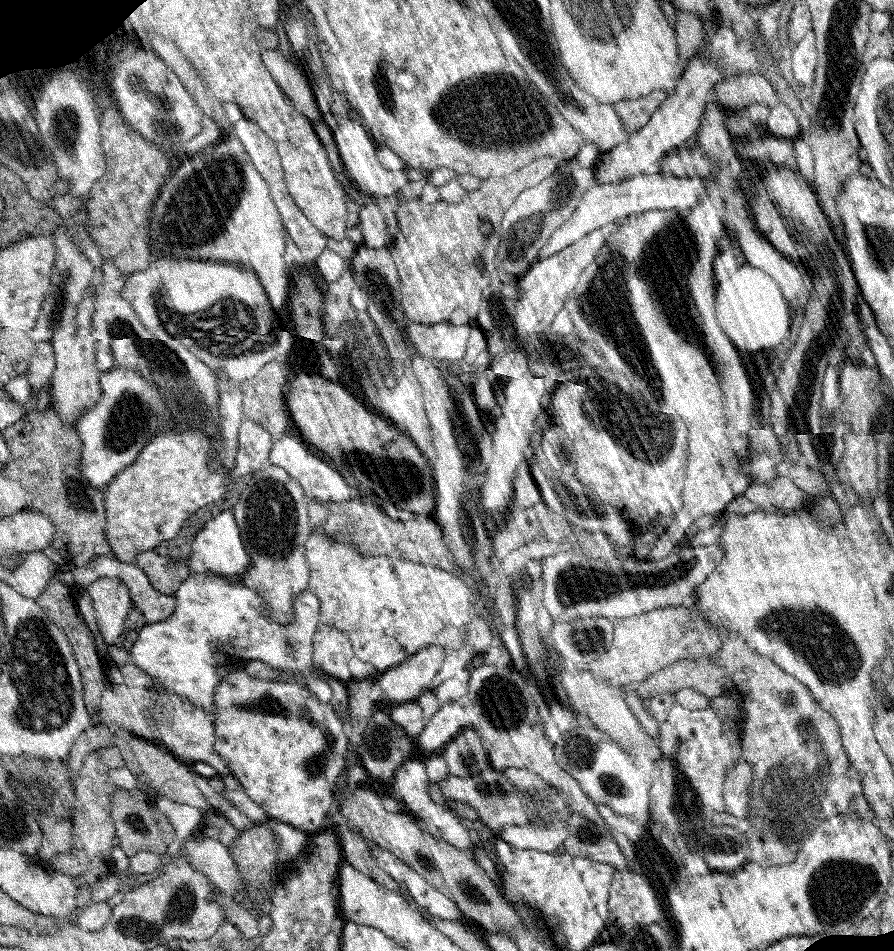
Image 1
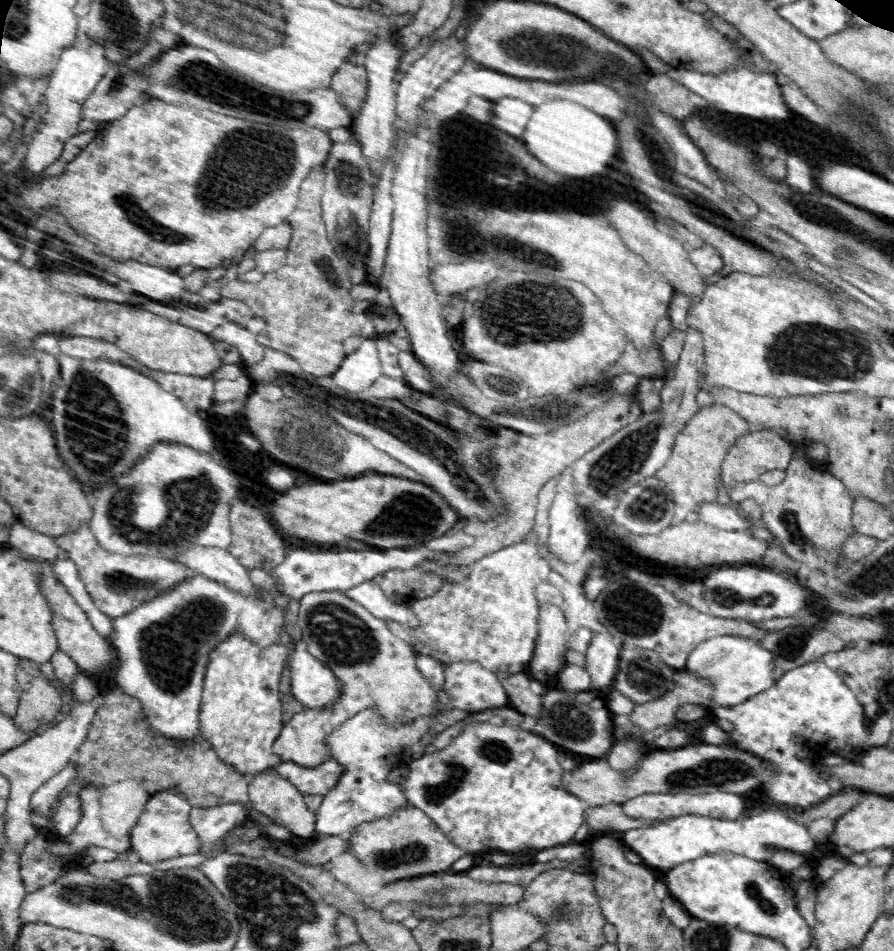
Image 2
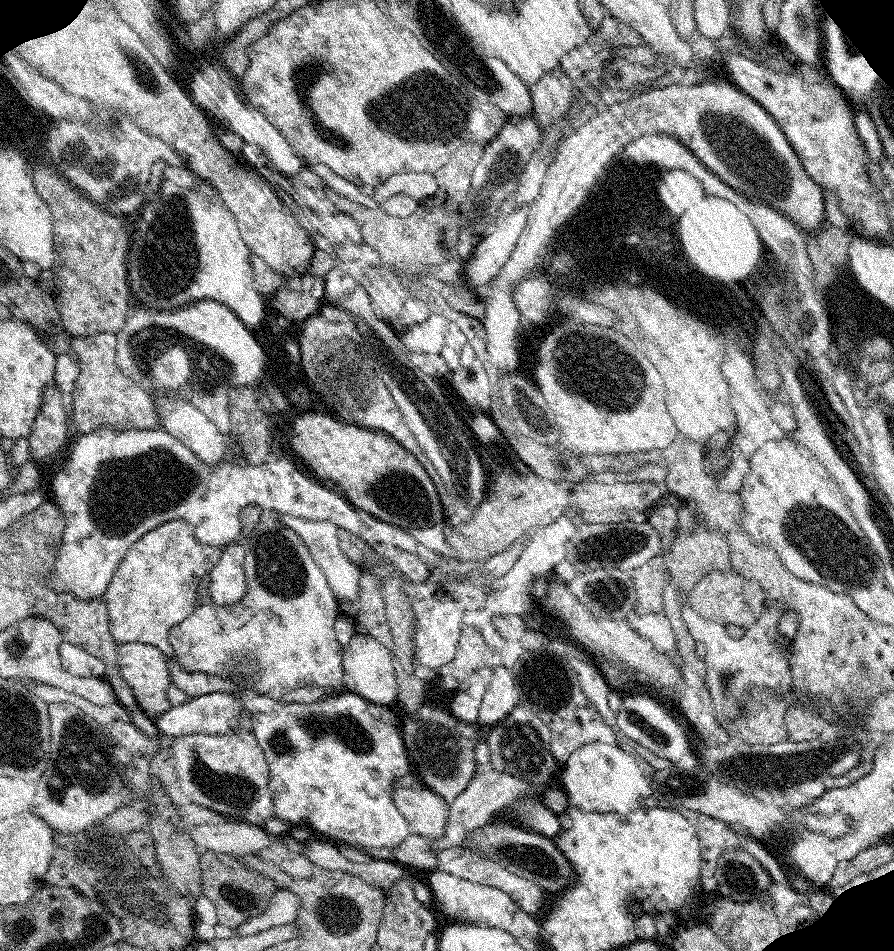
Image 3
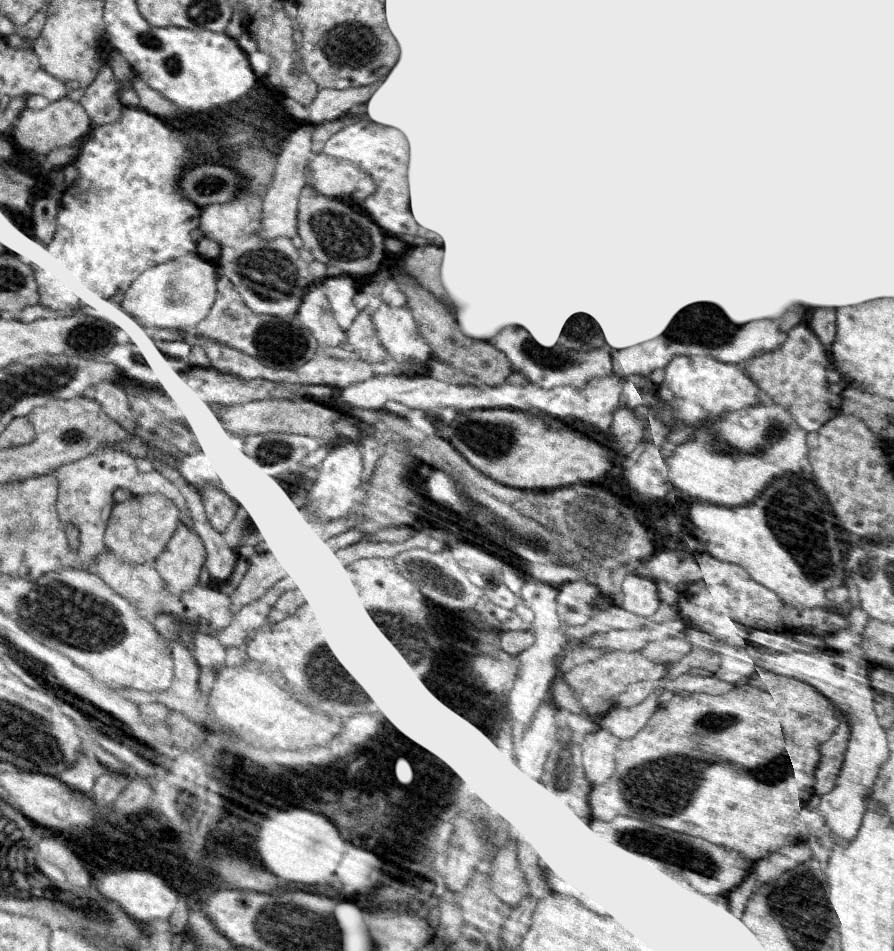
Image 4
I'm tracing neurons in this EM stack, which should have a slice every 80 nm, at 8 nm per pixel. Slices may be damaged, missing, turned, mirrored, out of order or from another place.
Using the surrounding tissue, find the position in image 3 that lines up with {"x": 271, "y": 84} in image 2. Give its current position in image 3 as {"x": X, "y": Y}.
{"x": 482, "y": 47}

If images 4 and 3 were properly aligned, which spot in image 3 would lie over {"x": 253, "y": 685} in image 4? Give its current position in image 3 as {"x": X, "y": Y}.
{"x": 691, "y": 403}

